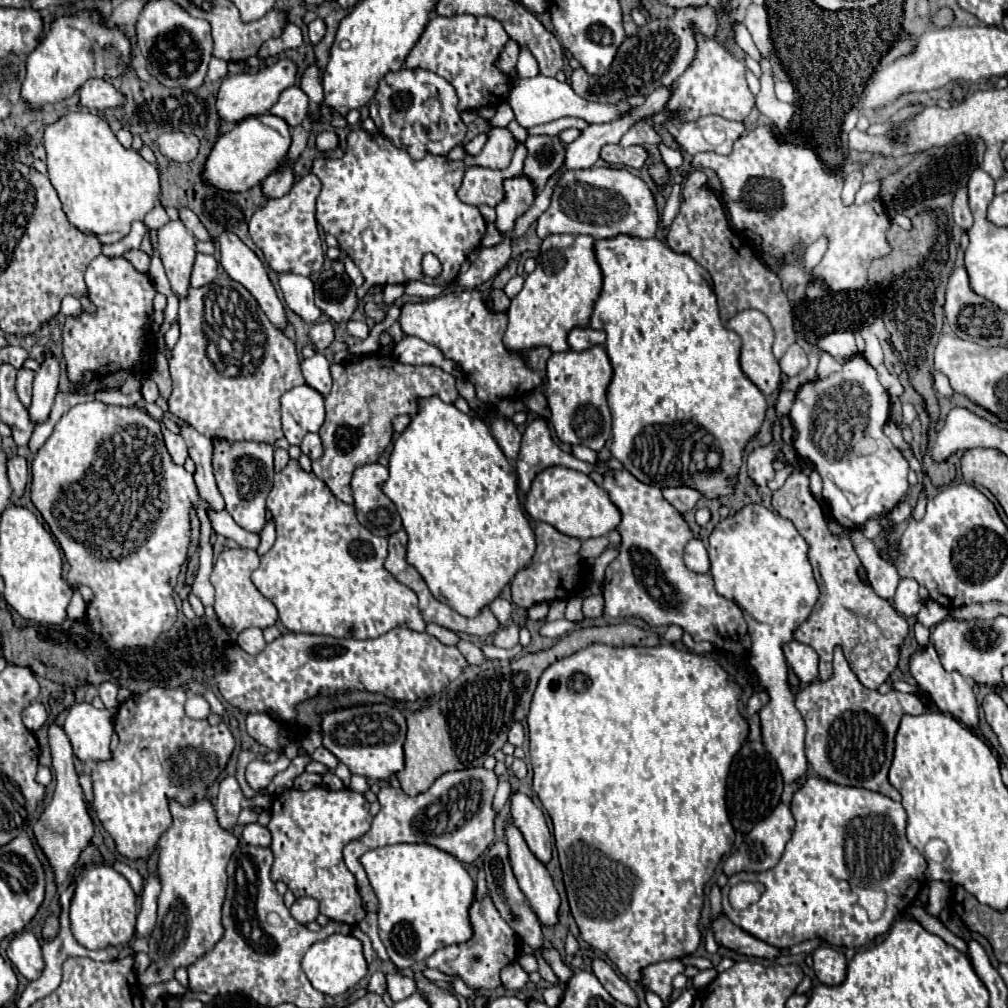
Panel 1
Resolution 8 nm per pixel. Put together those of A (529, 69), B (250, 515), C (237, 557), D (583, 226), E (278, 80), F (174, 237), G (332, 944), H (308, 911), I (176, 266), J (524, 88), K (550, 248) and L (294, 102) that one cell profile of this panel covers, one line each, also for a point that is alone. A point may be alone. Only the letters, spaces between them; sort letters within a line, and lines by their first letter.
A
B
C
D
E
F I
G
H
J
K
L

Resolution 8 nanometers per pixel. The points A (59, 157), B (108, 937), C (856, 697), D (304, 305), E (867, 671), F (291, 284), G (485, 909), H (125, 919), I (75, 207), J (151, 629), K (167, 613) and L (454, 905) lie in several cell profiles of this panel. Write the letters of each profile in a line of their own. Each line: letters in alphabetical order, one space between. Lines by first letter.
A I
B H
C
D F
E
G
J K
L

